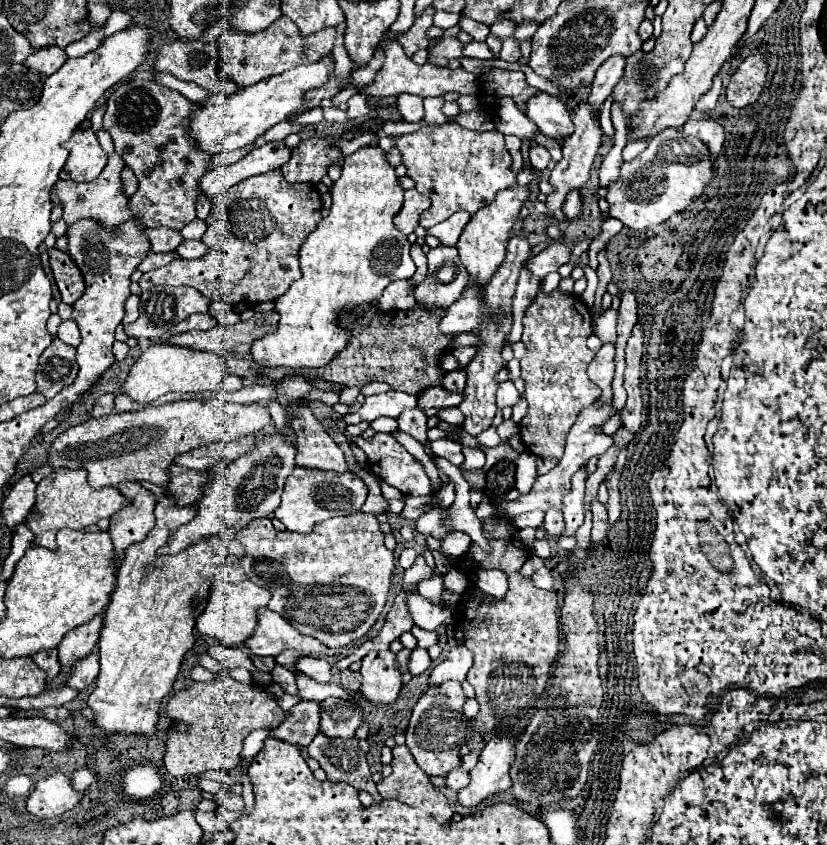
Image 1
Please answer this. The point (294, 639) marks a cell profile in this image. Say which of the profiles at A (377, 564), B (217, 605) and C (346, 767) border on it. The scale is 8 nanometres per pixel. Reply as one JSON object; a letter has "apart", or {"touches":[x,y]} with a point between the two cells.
{"A":{"touches":[295,627]},"B":{"touches":[256,624]},"C":"apart"}

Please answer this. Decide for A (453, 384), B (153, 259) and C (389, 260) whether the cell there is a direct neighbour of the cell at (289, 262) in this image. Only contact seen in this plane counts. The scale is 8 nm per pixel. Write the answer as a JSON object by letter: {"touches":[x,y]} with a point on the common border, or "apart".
{"A":"apart","B":{"touches":[161,266]},"C":{"touches":[299,260]}}

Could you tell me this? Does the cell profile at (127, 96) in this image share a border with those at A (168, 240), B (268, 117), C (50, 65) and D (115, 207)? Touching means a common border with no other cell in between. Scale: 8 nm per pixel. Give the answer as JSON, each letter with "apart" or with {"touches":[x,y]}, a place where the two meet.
{"A":{"touches":[165,227]},"B":{"touches":[191,137]},"C":"apart","D":{"touches":[114,147]}}

